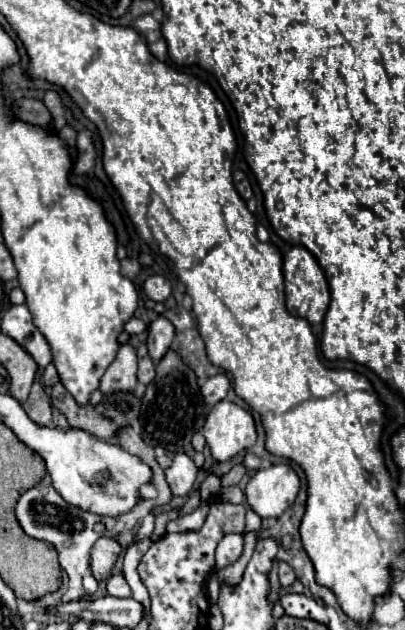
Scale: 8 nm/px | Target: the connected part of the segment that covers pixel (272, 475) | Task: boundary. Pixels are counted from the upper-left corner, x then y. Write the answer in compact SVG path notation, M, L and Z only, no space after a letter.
M273 464L257 470L247 482L245 500L261 518L277 518L295 502L299 486L299 476L289 464Z

